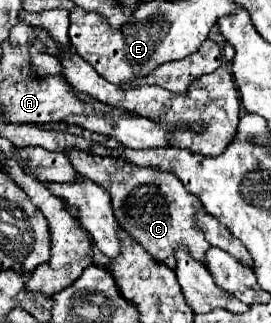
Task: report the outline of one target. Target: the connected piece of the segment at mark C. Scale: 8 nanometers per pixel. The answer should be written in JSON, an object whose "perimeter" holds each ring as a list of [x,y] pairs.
{"perimeter":[[[81,150],[65,152],[71,158],[71,164],[79,174],[93,180],[101,188],[105,188],[111,196],[113,214],[117,216],[117,224],[139,242],[155,260],[175,268],[175,252],[185,248],[199,262],[205,262],[205,252],[211,248],[203,238],[201,228],[197,228],[197,212],[203,210],[201,200],[189,194],[181,180],[171,172],[159,172],[155,168],[139,168],[133,164],[125,164],[117,158],[101,158]]]}

